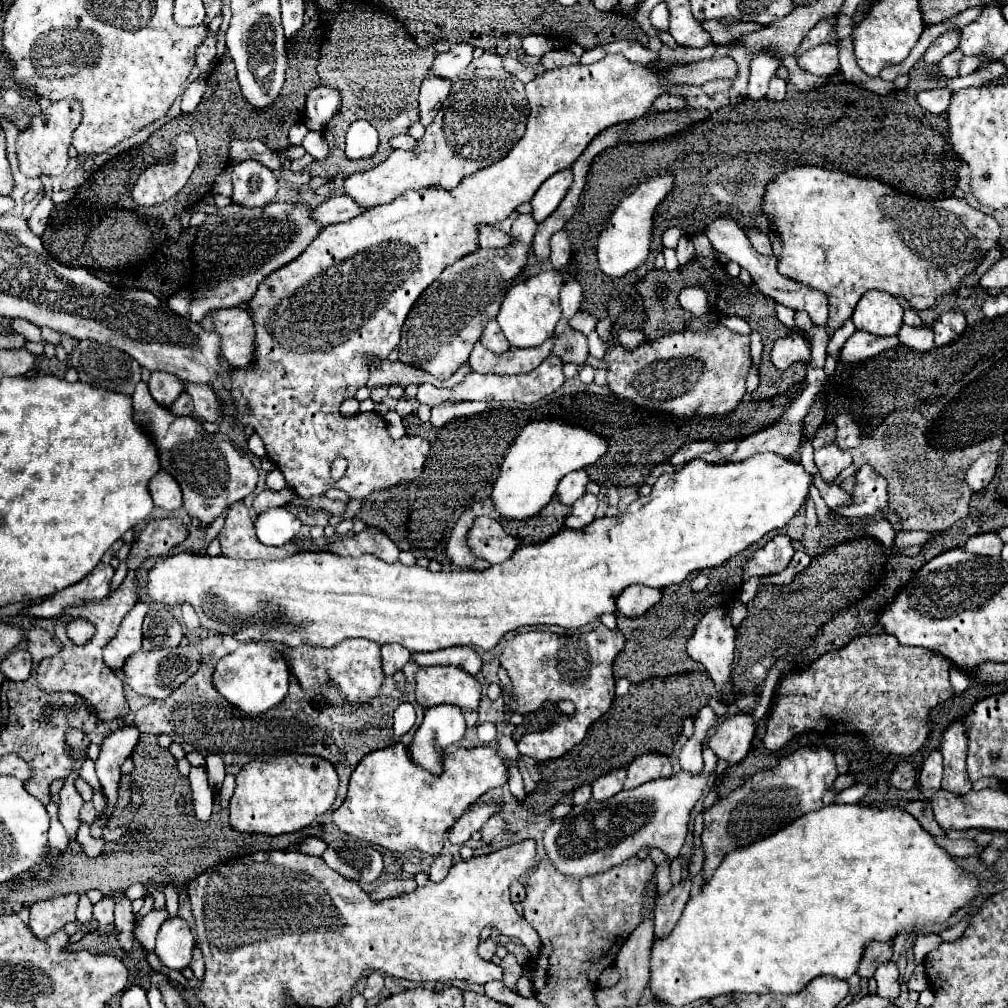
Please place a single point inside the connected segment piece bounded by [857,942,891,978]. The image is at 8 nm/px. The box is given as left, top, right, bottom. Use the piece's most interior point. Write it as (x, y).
(878, 953)

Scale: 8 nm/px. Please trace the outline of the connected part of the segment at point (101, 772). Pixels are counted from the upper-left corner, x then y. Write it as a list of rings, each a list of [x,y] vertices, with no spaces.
[[[123,726],[119,730],[115,730],[109,738],[105,738],[101,744],[101,754],[95,762],[95,766],[97,766],[97,778],[103,786],[103,794],[107,798],[107,812],[105,812],[105,816],[97,818],[97,822],[91,824],[91,836],[95,836],[95,838],[101,838],[101,828],[113,812],[113,806],[117,802],[119,778],[121,778],[119,768],[133,754],[139,736],[141,736],[141,732],[137,726]]]

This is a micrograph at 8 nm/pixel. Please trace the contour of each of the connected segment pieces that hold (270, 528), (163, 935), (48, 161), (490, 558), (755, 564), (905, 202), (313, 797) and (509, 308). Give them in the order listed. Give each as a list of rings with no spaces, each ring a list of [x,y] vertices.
[[[285,508],[267,510],[265,514],[259,514],[255,520],[257,538],[267,546],[283,546],[291,542],[299,534],[301,526],[301,520]]]
[[[167,918],[161,924],[161,930],[157,934],[157,946],[155,954],[163,962],[163,966],[171,970],[183,970],[189,966],[193,958],[195,938],[191,934],[189,924],[183,918]]]
[[[75,100],[53,102],[45,112],[37,114],[31,120],[31,126],[23,130],[17,138],[17,158],[19,168],[25,176],[59,176],[63,174],[69,156],[67,148],[71,146],[71,134],[81,122],[81,106]]]
[[[487,516],[475,518],[473,526],[467,534],[467,546],[471,548],[471,552],[477,558],[487,560],[491,564],[499,564],[499,562],[505,562],[507,558],[511,558],[513,550],[519,544],[521,542],[517,542],[515,538],[509,538],[509,534],[505,534],[505,530],[499,522],[489,520]]]
[[[777,535],[769,540],[755,556],[745,564],[745,578],[777,574],[787,568],[794,555],[792,540],[786,535]]]
[[[801,166],[801,168],[793,168],[787,170],[785,174],[781,174],[781,178],[777,178],[777,182],[773,182],[773,186],[769,186],[767,194],[765,194],[765,202],[763,202],[763,212],[775,222],[775,230],[783,240],[783,254],[779,256],[779,272],[803,286],[809,286],[813,290],[821,290],[823,294],[827,294],[829,298],[829,326],[825,326],[825,330],[813,326],[809,330],[811,336],[811,360],[809,366],[811,368],[823,368],[825,366],[825,346],[827,340],[831,338],[831,334],[851,316],[851,312],[855,310],[857,302],[861,300],[861,296],[867,290],[883,290],[889,292],[893,296],[899,296],[903,300],[907,300],[915,310],[931,310],[937,306],[937,300],[943,296],[957,296],[957,288],[961,286],[961,278],[965,278],[969,272],[975,272],[975,268],[979,266],[979,262],[983,260],[983,256],[991,250],[1001,246],[1001,226],[993,216],[987,216],[981,210],[971,208],[965,200],[961,198],[943,198],[943,200],[921,200],[915,196],[907,196],[903,192],[893,190],[891,186],[875,180],[875,178],[855,178],[843,172],[831,172],[831,170],[823,170],[823,168],[815,168],[815,166]]]
[[[279,754],[267,760],[255,760],[241,768],[237,774],[237,788],[229,802],[229,822],[239,832],[261,832],[267,836],[277,836],[285,832],[295,832],[307,828],[317,816],[325,814],[337,796],[339,776],[333,764],[321,756],[313,754]]]
[[[547,270],[539,272],[533,278],[527,278],[525,282],[519,282],[513,286],[497,314],[497,322],[509,340],[511,346],[515,348],[537,348],[541,346],[547,338],[553,336],[555,326],[561,318],[561,304],[559,304],[559,290],[563,286],[563,278],[559,270]]]

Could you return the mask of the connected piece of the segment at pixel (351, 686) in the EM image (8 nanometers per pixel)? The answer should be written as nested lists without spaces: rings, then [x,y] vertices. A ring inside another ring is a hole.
[[[345,638],[333,648],[319,648],[311,644],[303,644],[299,648],[283,648],[283,658],[289,666],[289,672],[297,678],[303,690],[321,690],[321,682],[329,680],[339,696],[349,704],[363,704],[379,696],[379,690],[385,680],[385,672],[381,668],[381,646],[377,642],[365,638]],[[315,668],[323,668],[323,678],[315,674]]]

